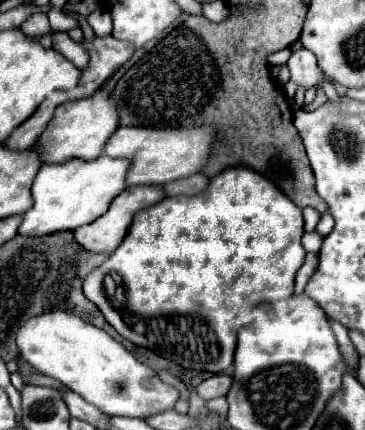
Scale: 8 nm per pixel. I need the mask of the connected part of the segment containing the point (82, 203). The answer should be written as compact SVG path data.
M107 155L93 161L73 159L61 165L43 165L33 181L33 207L23 215L19 235L49 235L63 229L77 229L101 217L125 189L129 165L129 159L113 159Z

